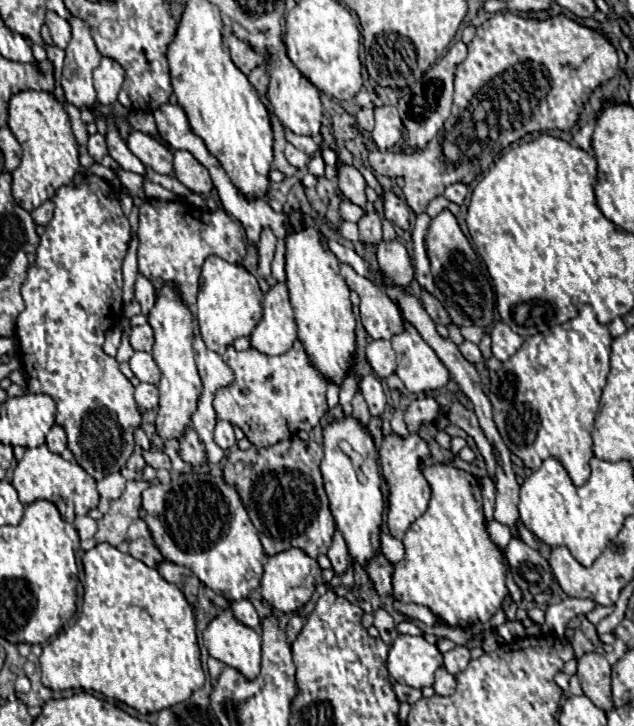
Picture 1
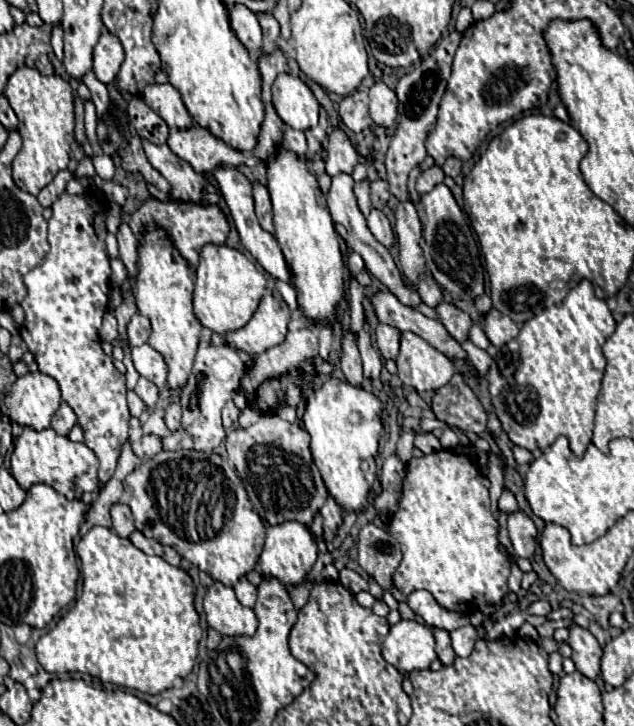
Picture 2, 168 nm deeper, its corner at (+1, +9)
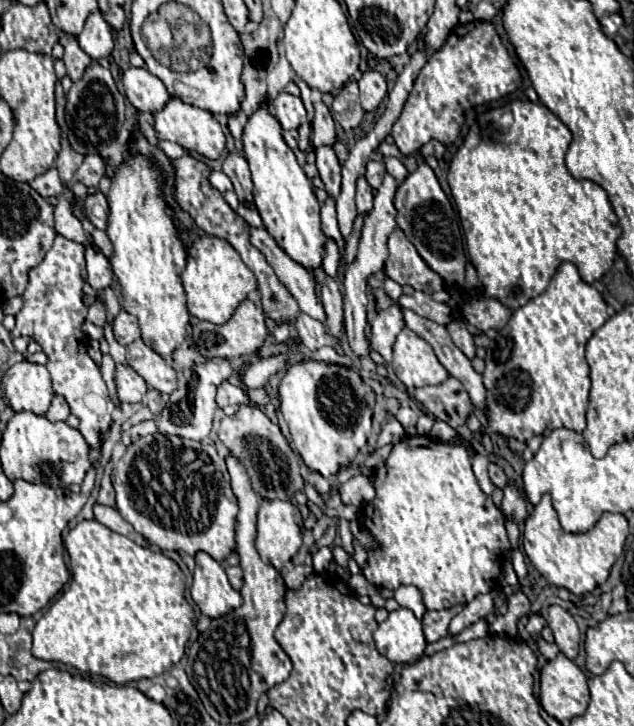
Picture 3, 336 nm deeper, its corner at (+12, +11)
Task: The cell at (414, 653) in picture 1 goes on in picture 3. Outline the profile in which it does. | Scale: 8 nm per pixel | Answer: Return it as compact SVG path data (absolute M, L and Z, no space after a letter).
M410 609L388 613L388 619L374 631L376 649L392 663L412 663L424 655L426 639L420 621Z

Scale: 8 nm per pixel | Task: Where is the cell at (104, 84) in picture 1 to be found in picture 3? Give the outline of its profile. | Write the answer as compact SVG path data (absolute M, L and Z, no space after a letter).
M96 11L86 19L84 31L78 35L78 43L92 57L92 61L100 61L110 57L114 49L114 37L110 31L110 25L102 19L102 15Z

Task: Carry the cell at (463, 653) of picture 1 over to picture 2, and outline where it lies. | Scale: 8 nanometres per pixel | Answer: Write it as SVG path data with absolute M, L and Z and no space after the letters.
M465 625L465 627L451 631L451 643L459 657L471 655L475 641L477 641L477 629L473 625Z

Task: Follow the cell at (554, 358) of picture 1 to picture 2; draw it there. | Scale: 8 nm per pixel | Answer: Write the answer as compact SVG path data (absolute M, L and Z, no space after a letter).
M583 279L577 283L567 297L563 299L563 307L557 313L543 313L529 319L519 335L509 343L509 357L501 357L499 365L493 365L487 375L489 393L493 399L495 413L501 421L507 437L529 451L545 449L555 441L555 437L565 435L571 441L571 451L575 455L583 455L593 437L593 419L595 419L595 403L601 389L601 379L605 371L605 355L601 351L607 335L615 331L615 319L607 307L607 303L595 297L593 283Z

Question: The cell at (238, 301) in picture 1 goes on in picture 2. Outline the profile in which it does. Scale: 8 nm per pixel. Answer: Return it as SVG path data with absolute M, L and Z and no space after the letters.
M205 245L201 249L193 293L195 315L203 327L215 333L235 331L243 327L255 313L265 293L265 285L267 281L263 273L259 273L257 267L241 251L227 245Z

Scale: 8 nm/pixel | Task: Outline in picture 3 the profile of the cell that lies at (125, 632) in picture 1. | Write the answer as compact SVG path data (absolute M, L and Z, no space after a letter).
M80 521L74 529L70 529L70 533L64 539L64 547L70 556L69 570L71 573L70 587L68 591L64 591L60 595L60 599L56 599L52 603L52 607L42 615L42 619L36 623L34 633L32 633L32 655L36 659L42 661L60 661L64 665L72 665L82 673L90 673L90 675L102 675L118 685L126 685L132 681L140 681L140 679L150 679L156 675L162 675L164 671L168 671L172 665L176 665L182 657L184 657L184 649L186 649L186 641L190 637L190 631L194 627L194 611L188 605L188 601L184 599L184 573L180 571L180 567L168 559L162 553L154 553L150 549L144 549L140 545L136 545L134 541L130 541L124 535L118 535L114 531L110 531L106 525L98 523L98 521Z

